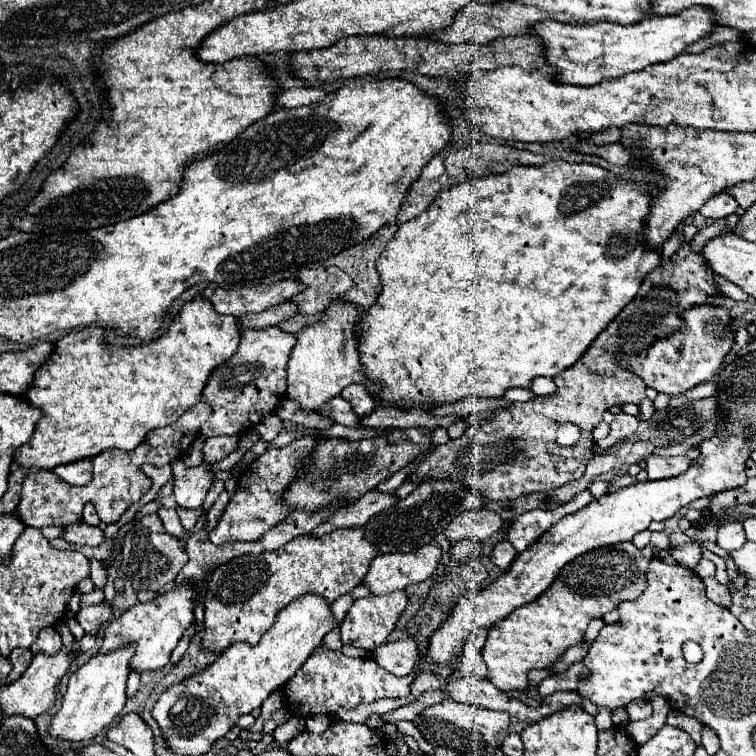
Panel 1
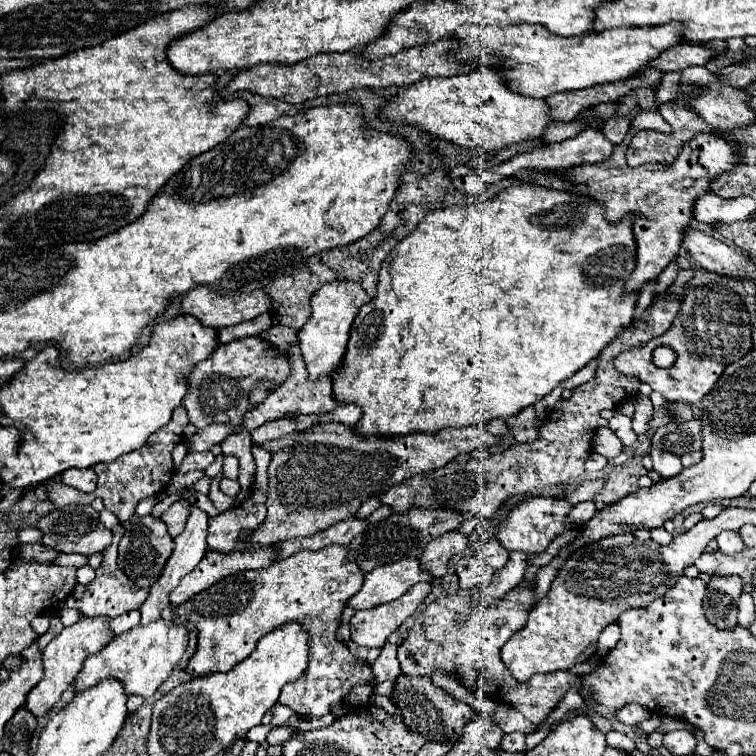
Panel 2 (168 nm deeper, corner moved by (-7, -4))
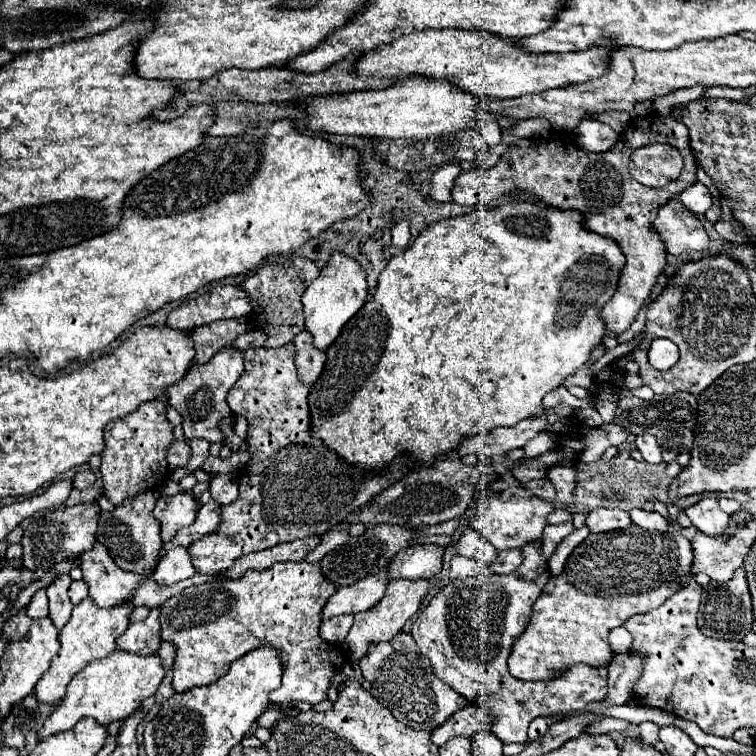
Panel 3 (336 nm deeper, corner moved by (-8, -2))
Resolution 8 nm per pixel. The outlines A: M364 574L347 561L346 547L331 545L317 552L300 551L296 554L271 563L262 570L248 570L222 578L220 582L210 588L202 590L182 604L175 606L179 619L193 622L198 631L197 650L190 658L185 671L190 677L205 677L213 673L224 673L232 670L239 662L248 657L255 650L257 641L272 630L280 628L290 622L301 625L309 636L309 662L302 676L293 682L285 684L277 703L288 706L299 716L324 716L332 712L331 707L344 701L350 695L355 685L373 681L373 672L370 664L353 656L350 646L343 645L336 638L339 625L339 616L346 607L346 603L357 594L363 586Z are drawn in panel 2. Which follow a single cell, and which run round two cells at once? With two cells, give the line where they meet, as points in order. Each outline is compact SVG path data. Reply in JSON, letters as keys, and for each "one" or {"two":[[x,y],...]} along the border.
{"A":"one"}

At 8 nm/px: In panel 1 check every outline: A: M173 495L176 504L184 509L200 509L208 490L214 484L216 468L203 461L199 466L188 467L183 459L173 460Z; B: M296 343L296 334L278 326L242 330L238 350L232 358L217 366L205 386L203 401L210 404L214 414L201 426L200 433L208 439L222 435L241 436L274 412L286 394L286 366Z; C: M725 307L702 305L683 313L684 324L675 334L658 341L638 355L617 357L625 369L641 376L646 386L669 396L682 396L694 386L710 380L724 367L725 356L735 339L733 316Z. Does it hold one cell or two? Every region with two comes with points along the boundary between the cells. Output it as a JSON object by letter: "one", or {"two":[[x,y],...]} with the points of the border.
{"A":"one","B":"one","C":"one"}

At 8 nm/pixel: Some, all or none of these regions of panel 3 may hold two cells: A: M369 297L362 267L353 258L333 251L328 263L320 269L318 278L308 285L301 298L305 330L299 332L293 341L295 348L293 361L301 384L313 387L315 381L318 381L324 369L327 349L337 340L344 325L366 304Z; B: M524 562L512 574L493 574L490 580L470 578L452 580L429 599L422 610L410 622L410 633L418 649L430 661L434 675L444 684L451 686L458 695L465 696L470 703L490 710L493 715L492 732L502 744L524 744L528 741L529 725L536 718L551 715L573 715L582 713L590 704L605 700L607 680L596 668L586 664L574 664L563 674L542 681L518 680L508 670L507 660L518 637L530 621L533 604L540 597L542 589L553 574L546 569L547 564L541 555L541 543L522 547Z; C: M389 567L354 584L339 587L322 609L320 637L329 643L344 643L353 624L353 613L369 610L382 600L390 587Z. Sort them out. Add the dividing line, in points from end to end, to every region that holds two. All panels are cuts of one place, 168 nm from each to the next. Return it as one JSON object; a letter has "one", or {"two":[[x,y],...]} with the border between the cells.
{"A":{"two":[[305,330],[311,335],[311,342],[324,353]]},"B":"one","C":{"two":[[352,613],[346,612],[323,619]]}}

